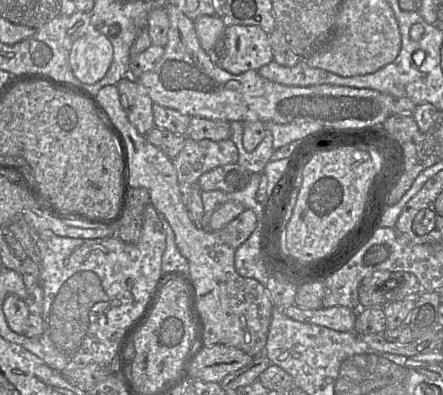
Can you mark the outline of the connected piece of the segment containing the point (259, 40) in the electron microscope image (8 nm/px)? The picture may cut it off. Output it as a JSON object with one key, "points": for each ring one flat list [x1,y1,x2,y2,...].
{"points":[[228,24,224,31,223,41,215,50,217,65,233,75,239,75,248,70,258,71,272,60,269,35,258,26]]}

